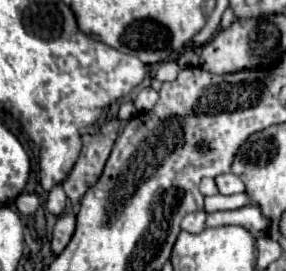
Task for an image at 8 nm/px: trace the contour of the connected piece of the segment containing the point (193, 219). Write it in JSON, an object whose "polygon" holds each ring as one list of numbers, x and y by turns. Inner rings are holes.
{"polygon":[[192,212,182,220,182,230,186,232,202,232,206,228,206,212]]}

